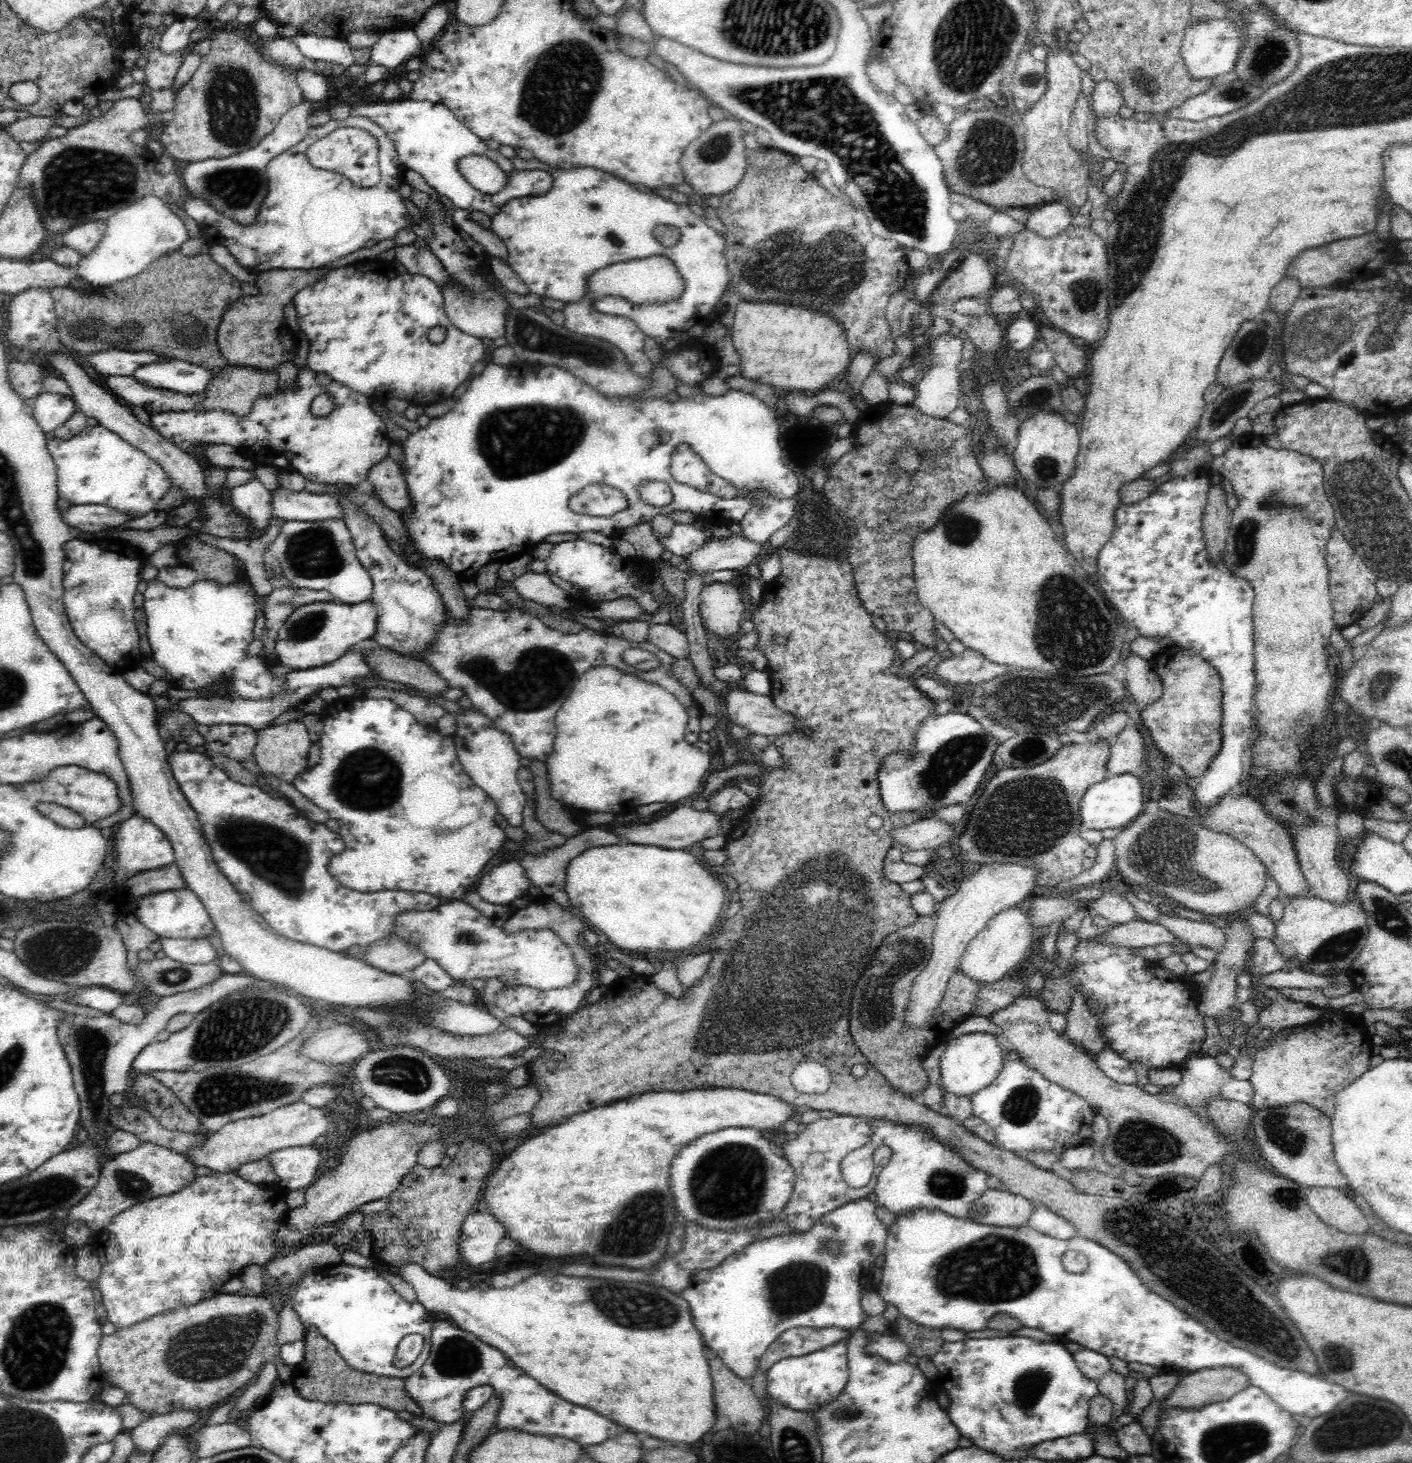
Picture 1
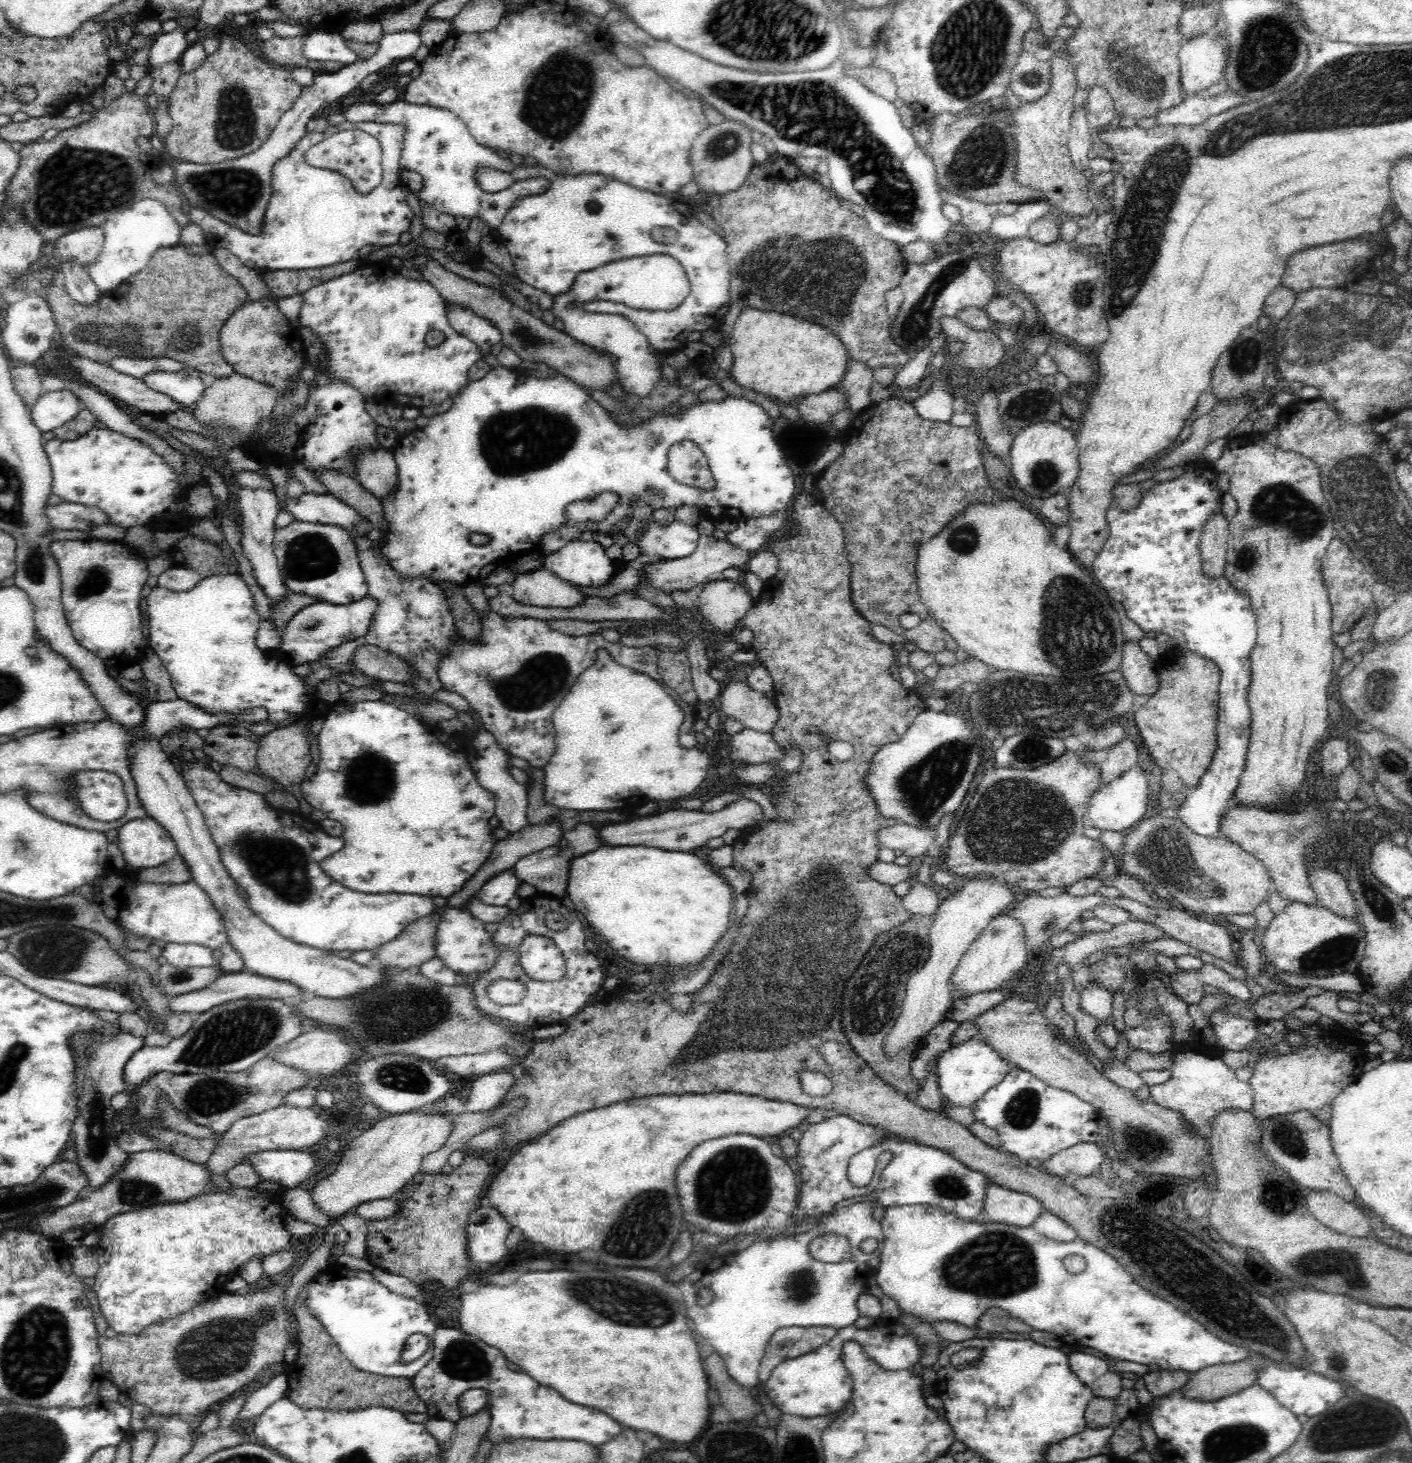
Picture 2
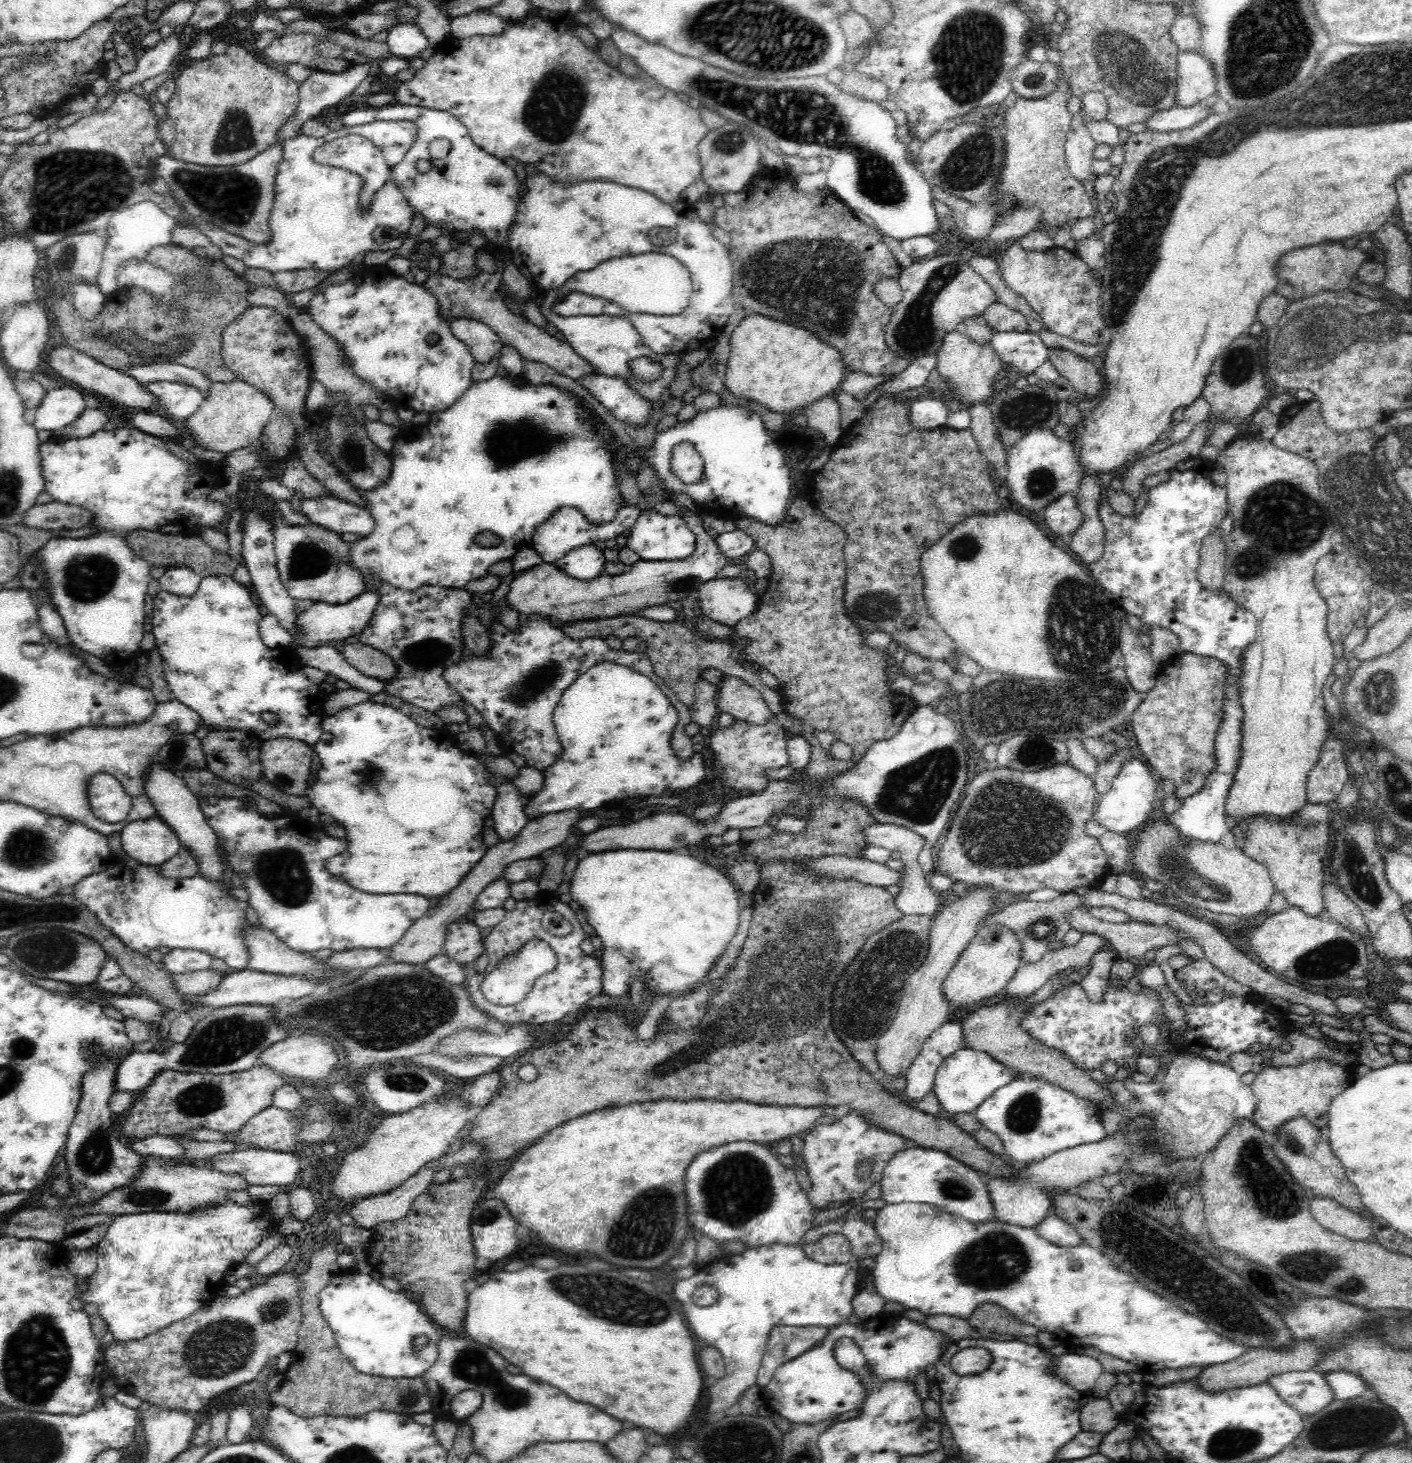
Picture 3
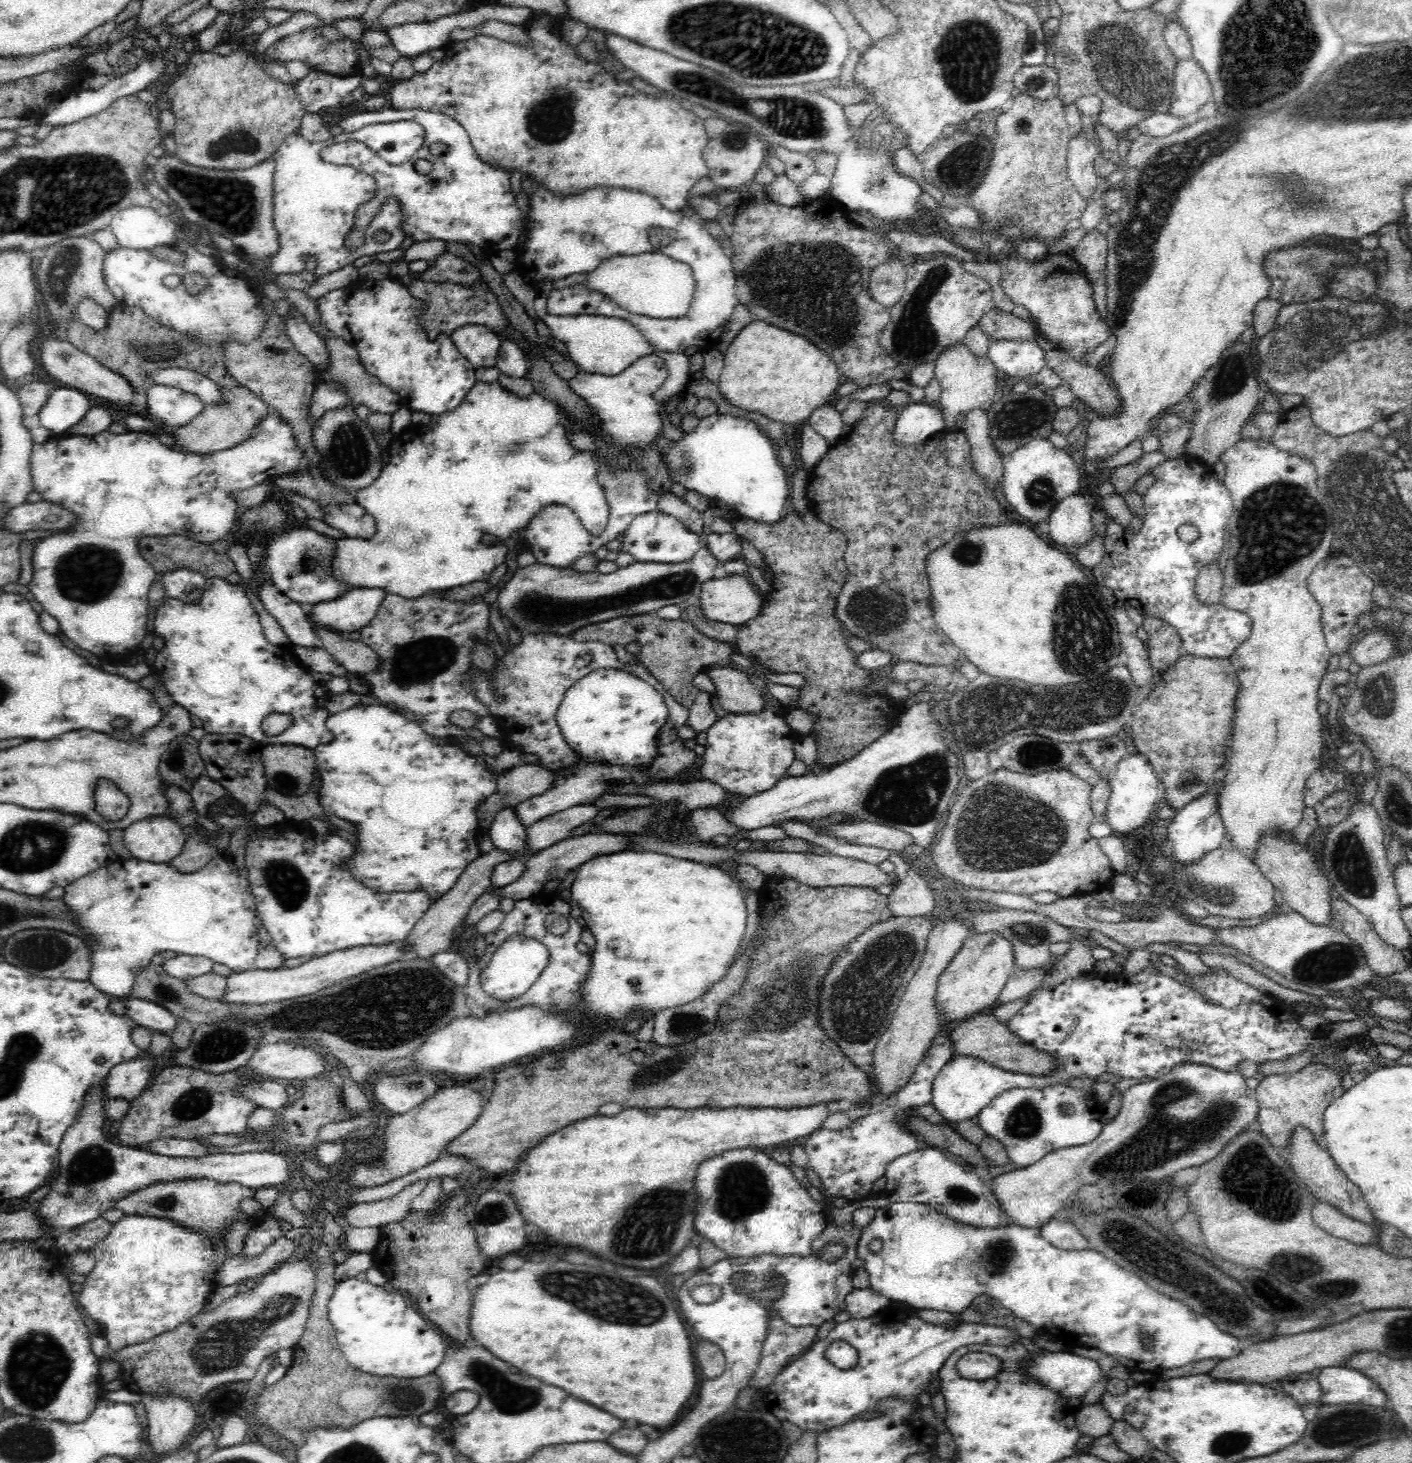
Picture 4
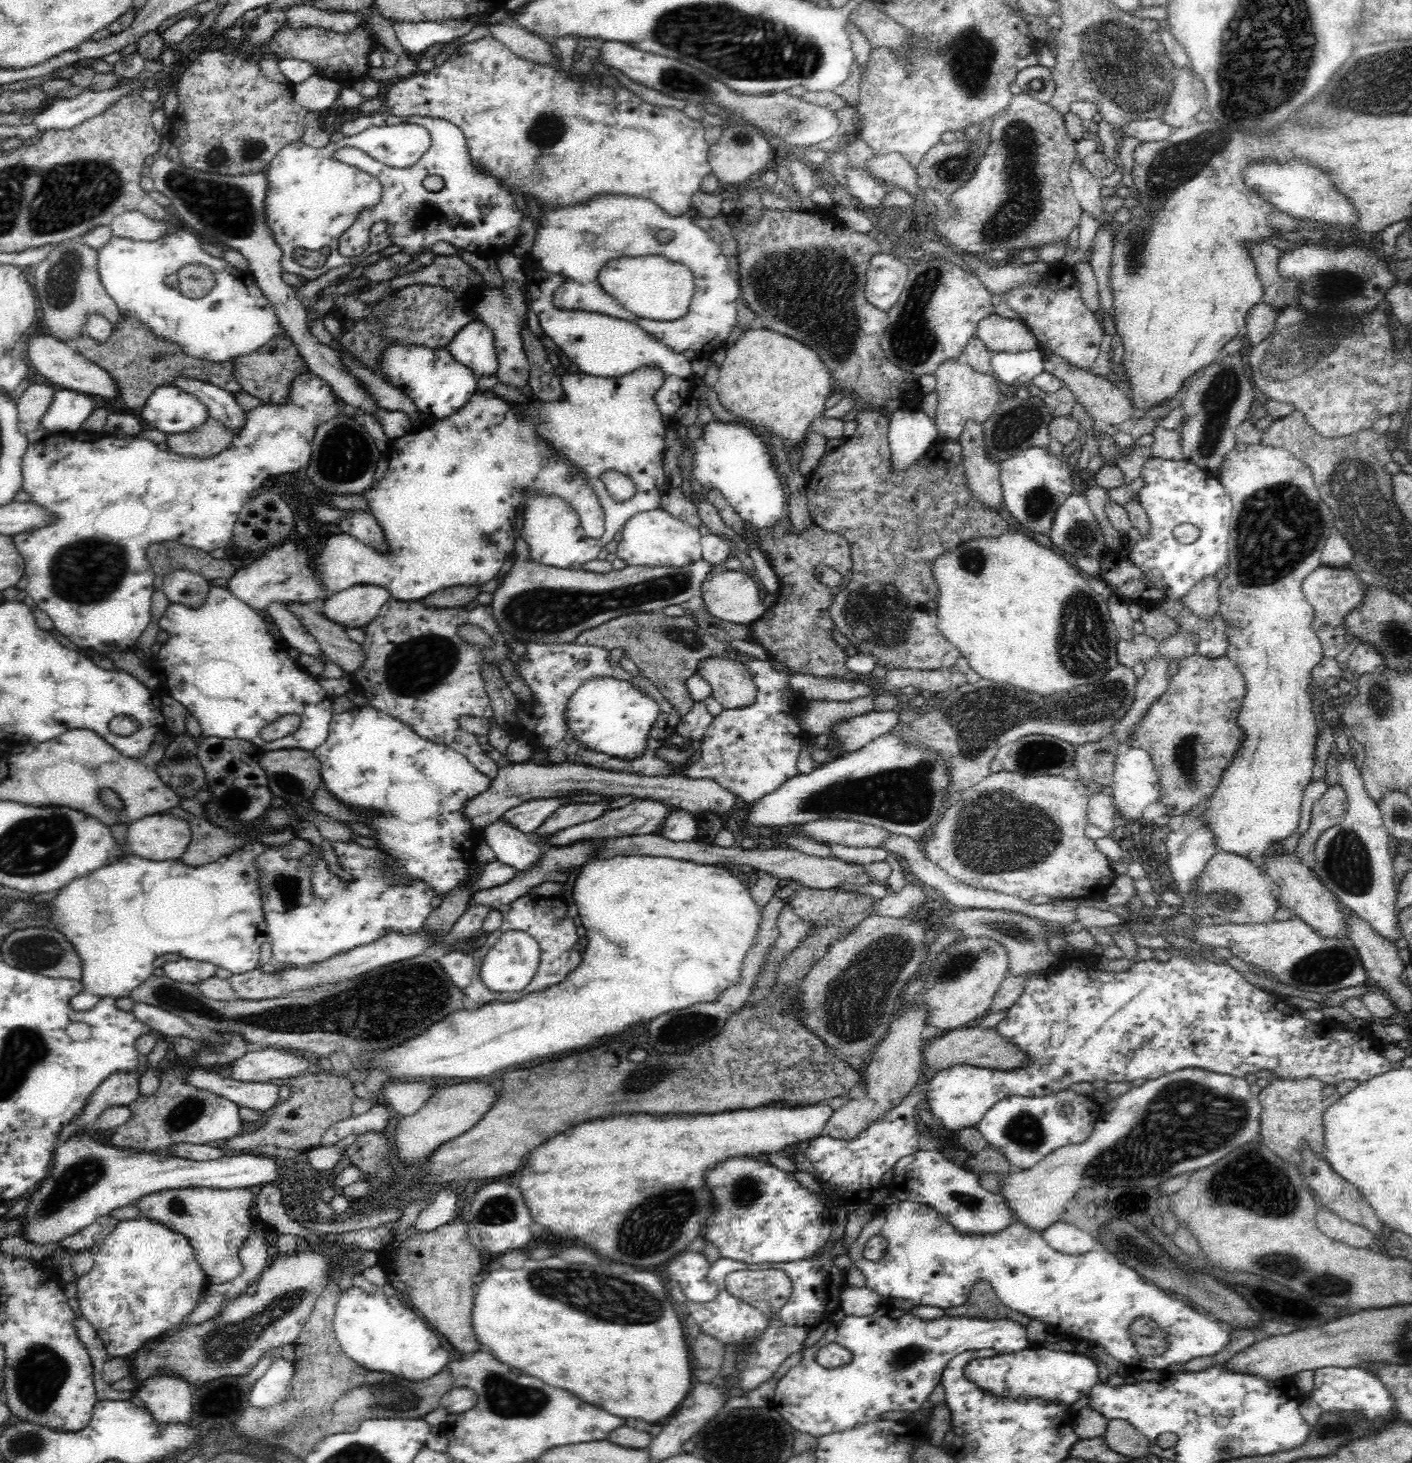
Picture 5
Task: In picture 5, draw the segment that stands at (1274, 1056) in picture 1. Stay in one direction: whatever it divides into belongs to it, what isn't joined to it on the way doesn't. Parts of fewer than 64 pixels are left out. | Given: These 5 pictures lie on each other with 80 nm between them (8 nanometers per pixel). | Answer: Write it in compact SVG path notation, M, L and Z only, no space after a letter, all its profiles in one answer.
M1292 1079L1270 1080L1270 1085L1264 1088L1257 1097L1262 1106L1260 1142L1263 1143L1274 1155L1287 1164L1301 1170L1302 1160L1304 1160L1304 1148L1310 1148L1312 1153L1318 1158L1325 1158L1325 1136L1324 1136L1324 1114L1326 1110L1336 1104L1341 1098L1335 1089L1335 1086L1325 1086L1316 1079L1304 1079L1301 1081L1292 1081Z

